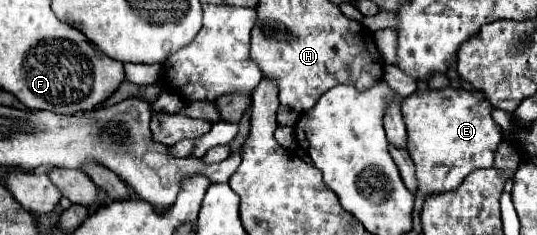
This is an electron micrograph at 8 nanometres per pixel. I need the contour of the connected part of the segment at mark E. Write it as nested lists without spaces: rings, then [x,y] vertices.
[[[446,86],[442,90],[426,88],[402,100],[402,116],[408,132],[408,152],[416,166],[416,206],[418,218],[424,200],[432,194],[456,190],[464,178],[476,168],[492,168],[494,154],[502,142],[502,130],[492,118],[492,104],[482,92]]]

